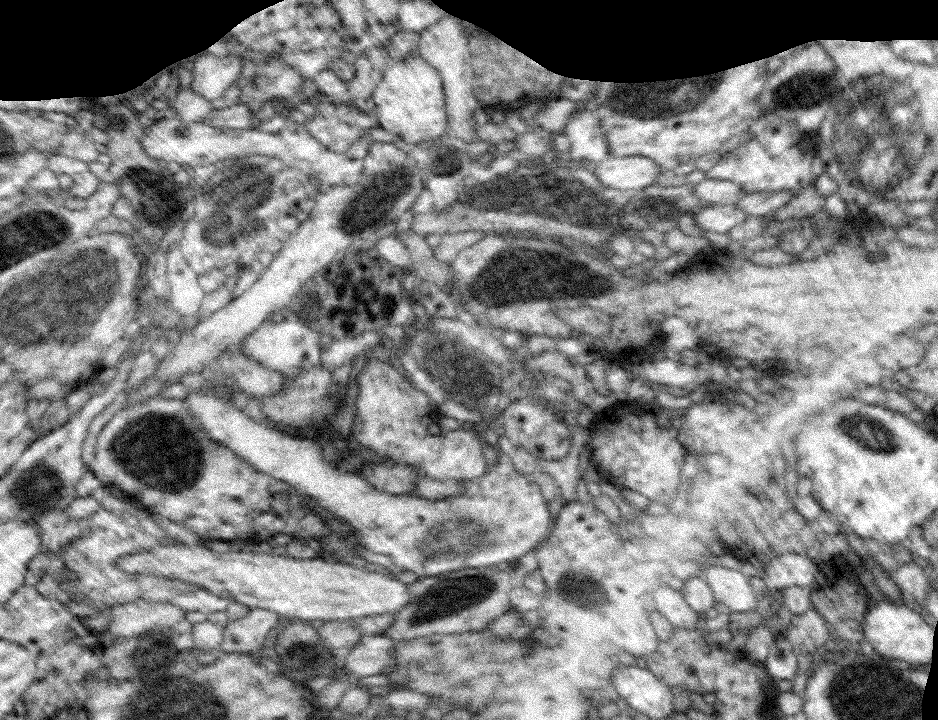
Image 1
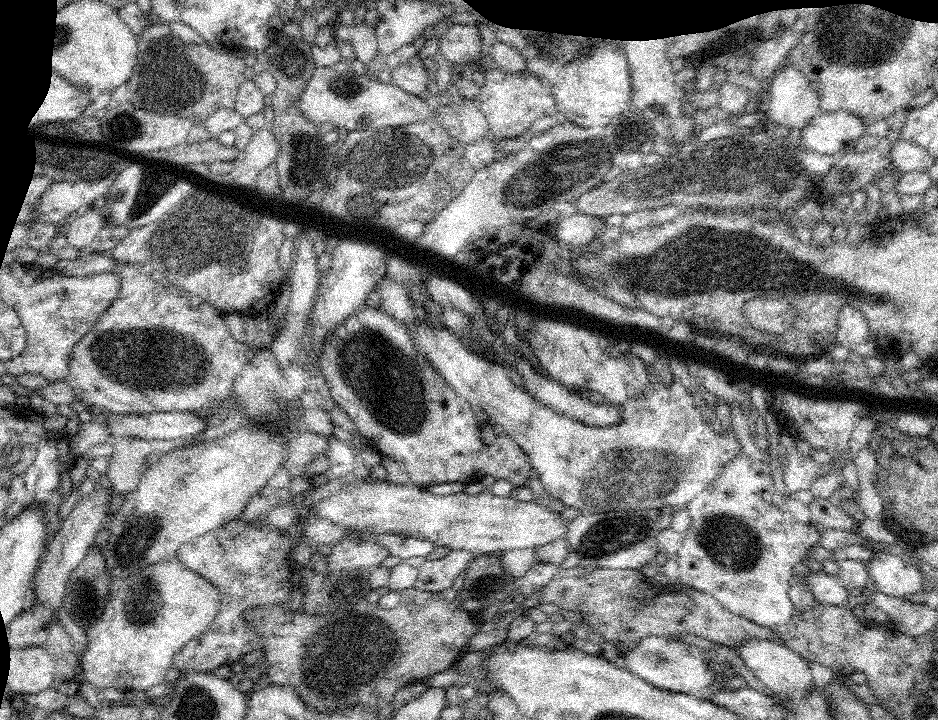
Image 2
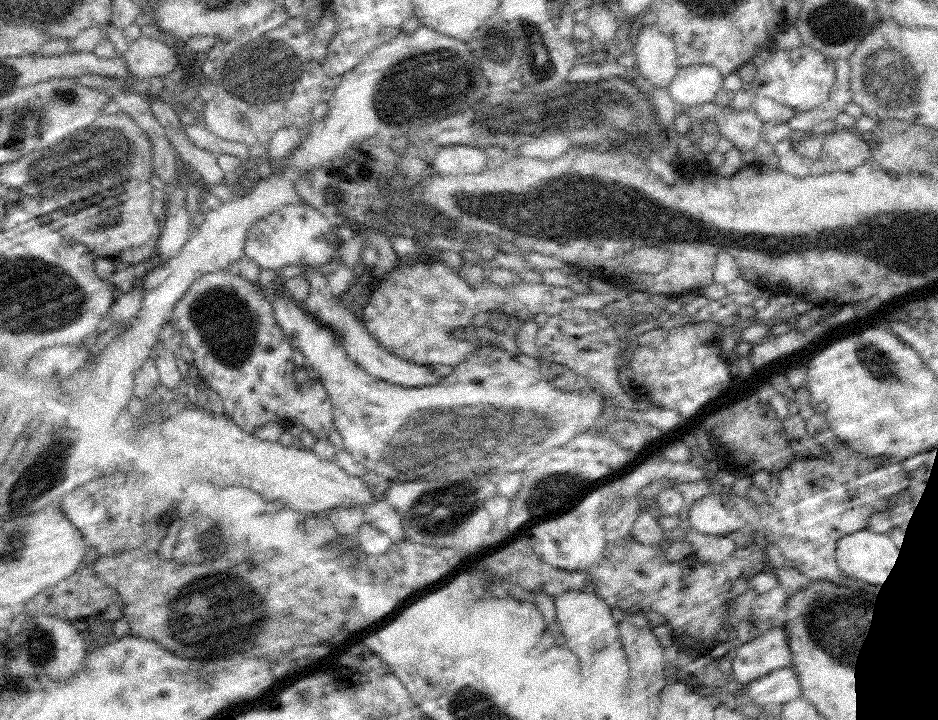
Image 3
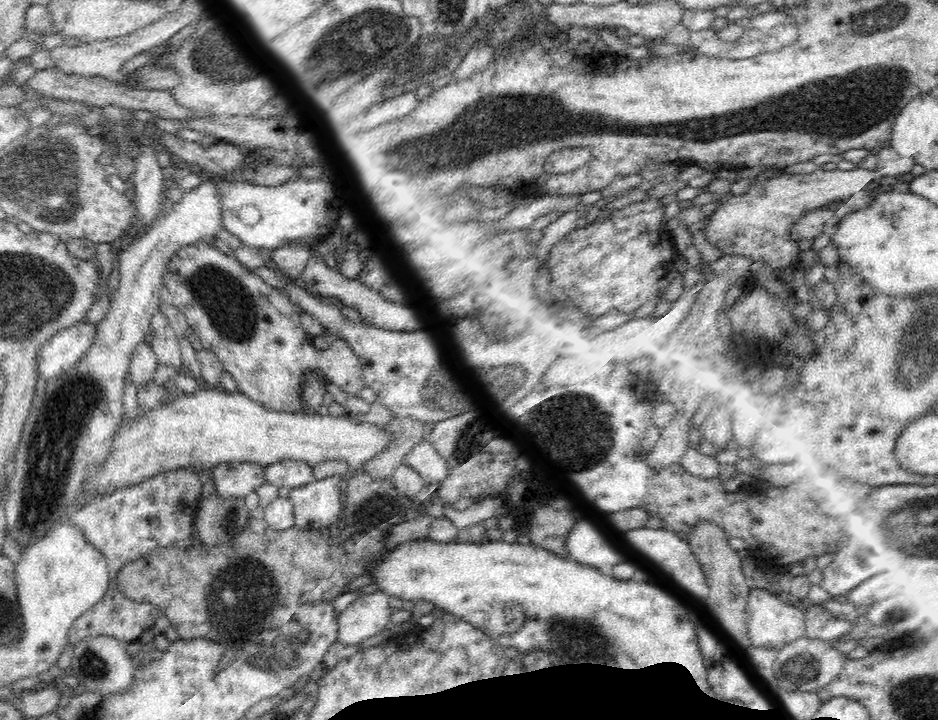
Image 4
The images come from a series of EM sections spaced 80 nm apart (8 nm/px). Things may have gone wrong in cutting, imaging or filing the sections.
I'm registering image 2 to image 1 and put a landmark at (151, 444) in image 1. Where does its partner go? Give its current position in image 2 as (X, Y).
(370, 368)

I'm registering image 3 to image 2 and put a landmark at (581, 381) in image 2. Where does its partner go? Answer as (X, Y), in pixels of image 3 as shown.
(409, 352)

